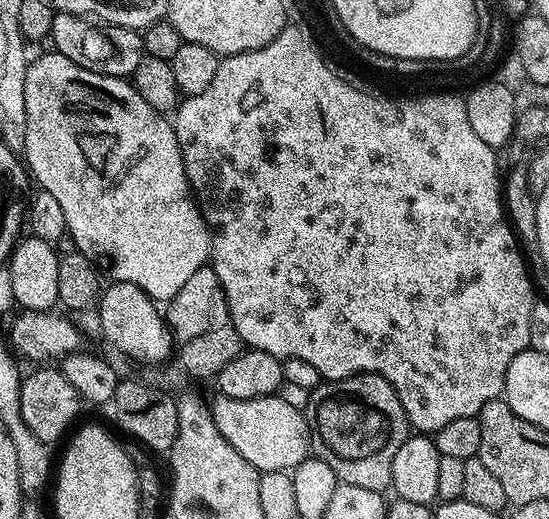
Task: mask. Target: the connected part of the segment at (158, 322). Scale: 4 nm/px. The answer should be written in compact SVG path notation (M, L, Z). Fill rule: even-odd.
M110 282L102 290L97 302L98 330L119 352L139 361L161 363L175 351L175 340L166 325L162 312L147 293L136 284Z

